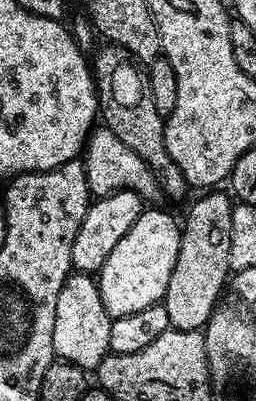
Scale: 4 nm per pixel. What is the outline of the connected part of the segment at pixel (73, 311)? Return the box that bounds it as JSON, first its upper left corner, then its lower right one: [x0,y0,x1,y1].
[53,272,112,372]

